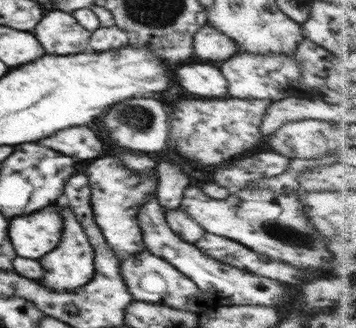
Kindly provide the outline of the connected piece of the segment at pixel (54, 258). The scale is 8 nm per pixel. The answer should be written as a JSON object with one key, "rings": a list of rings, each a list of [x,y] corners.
{"rings":[[[59,197],[57,199],[57,207],[63,215],[63,239],[59,243],[59,247],[51,253],[47,253],[43,259],[38,259],[39,263],[43,265],[45,269],[45,275],[41,279],[41,285],[45,285],[47,289],[55,291],[55,293],[67,293],[67,291],[73,291],[85,283],[91,281],[93,277],[93,247],[89,245],[85,233],[83,233],[83,227],[79,225],[79,221],[75,219],[75,215],[69,211],[67,207],[67,197]]]}

